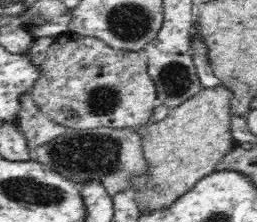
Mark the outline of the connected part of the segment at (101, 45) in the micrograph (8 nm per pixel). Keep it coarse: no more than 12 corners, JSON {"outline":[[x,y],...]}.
{"outline":[[60,34],[30,97],[68,129],[150,121],[144,53]]}

